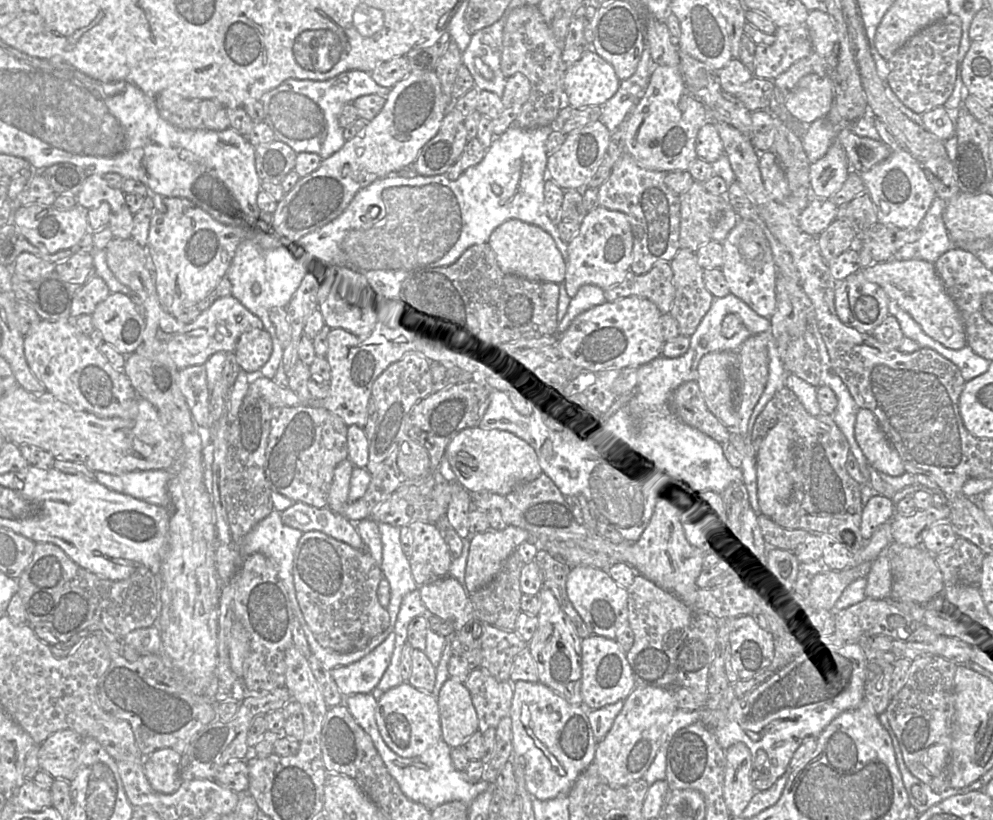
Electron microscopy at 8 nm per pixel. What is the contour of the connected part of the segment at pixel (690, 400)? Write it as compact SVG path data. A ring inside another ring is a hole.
M697 381L678 386L669 400L671 411L685 424L699 430L716 442L727 442L730 432L708 409Z

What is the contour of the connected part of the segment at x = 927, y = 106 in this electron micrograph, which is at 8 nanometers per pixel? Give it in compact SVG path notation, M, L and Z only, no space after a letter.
M949 14L918 31L887 61L888 85L914 113L922 115L936 107L943 107L953 93L959 70L961 38L961 20L957 15Z

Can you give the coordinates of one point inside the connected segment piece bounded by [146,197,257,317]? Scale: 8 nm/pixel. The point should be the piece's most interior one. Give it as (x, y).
(191, 251)

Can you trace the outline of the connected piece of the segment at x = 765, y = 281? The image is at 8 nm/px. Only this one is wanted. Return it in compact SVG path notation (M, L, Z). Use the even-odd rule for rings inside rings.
M739 221L721 243L724 262L720 270L725 277L730 293L745 302L758 315L770 319L776 308L775 285L778 269L764 231L759 225L751 221ZM748 238L754 238L754 241L759 243L764 250L764 253L759 253L758 259L747 260L743 255L741 240Z

